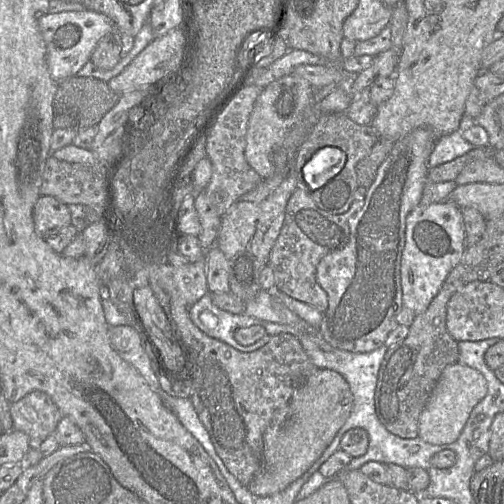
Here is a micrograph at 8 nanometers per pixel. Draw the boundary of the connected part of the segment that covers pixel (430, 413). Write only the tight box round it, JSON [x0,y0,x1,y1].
[418,362,487,445]

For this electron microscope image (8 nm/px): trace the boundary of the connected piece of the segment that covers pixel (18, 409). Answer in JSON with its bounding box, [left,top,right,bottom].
[9,390,63,443]

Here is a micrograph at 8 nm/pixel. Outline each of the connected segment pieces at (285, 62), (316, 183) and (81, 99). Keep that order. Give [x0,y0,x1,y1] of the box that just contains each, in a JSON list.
[[254,49,328,88],[303,146,346,192],[53,75,119,129]]

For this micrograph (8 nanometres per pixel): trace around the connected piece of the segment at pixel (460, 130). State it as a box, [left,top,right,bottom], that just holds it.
[428,115,475,169]

